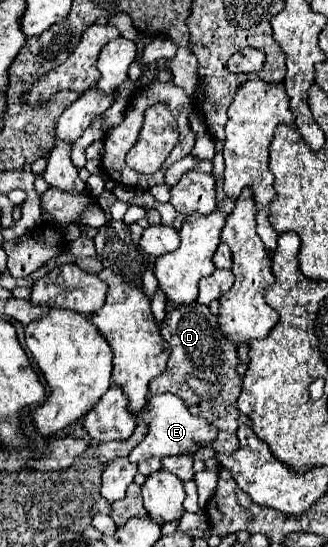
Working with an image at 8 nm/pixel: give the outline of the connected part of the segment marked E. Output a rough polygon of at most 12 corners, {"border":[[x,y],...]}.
{"border":[[173,394],[149,398],[137,418],[149,434],[129,454],[195,454],[217,428]]}

